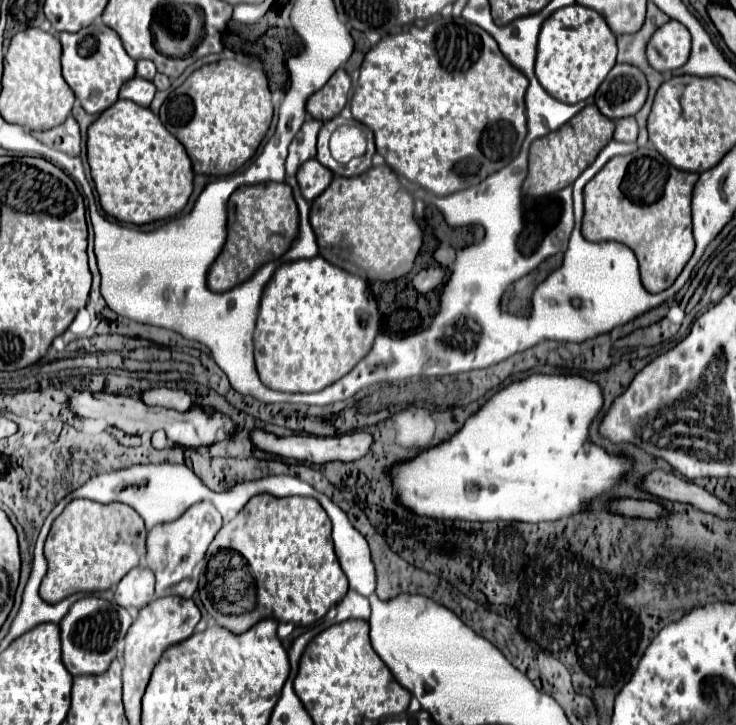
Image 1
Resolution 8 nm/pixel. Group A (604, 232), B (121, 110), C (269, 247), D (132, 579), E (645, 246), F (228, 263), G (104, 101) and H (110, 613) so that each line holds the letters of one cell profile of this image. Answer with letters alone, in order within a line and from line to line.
A E
B
C F
D
G
H

